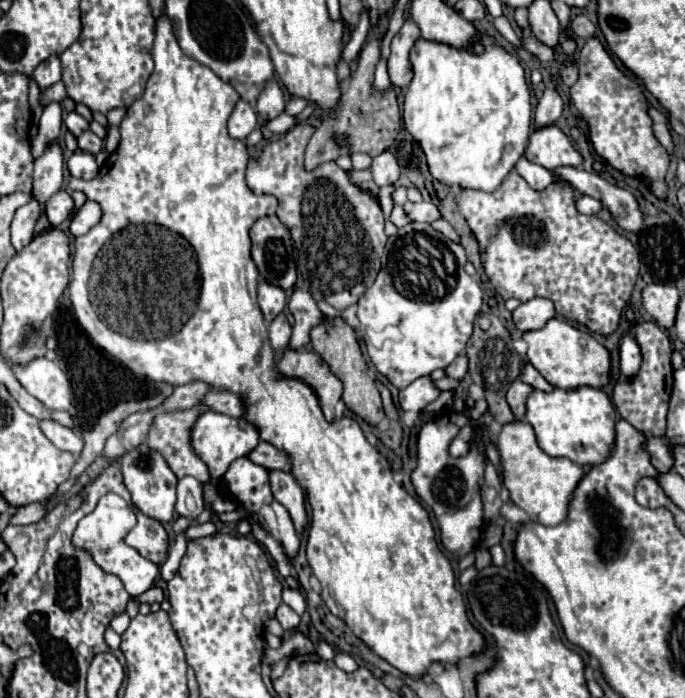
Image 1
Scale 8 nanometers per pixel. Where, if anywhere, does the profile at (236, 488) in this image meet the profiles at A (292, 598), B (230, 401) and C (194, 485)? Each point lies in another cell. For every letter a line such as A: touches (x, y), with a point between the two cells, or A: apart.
A: apart
B: apart
C: apart

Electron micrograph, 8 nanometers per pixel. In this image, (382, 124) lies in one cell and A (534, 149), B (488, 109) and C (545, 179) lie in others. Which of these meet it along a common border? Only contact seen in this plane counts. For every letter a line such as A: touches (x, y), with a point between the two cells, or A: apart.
A: apart
B: touches (401, 114)
C: apart

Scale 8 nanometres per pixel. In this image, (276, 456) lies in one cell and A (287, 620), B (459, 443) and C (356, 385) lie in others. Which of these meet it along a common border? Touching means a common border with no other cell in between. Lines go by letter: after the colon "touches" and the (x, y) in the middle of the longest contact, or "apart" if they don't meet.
A: apart
B: apart
C: apart

